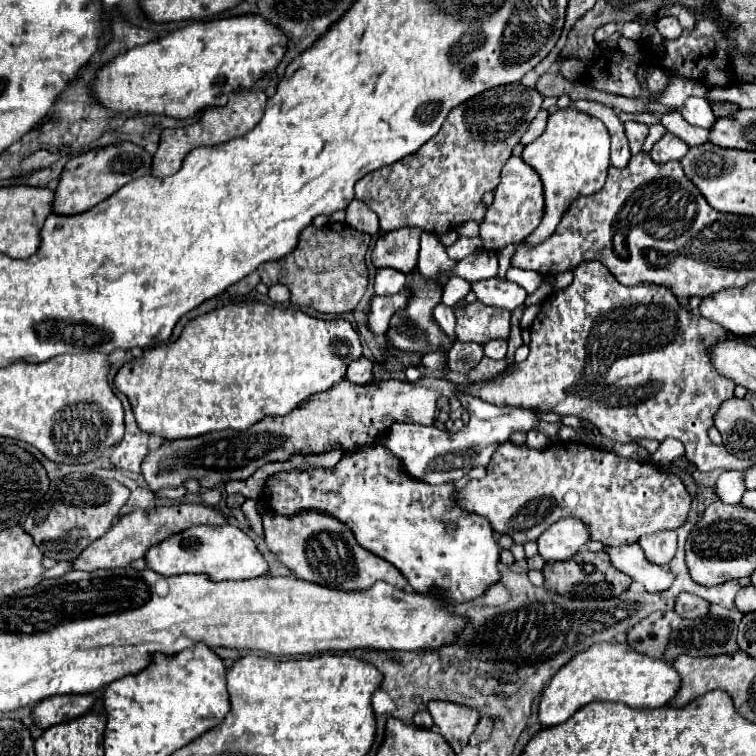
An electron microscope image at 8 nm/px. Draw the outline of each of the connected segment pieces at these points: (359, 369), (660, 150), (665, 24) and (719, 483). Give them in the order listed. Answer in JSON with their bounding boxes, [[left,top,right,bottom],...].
[[346,358,374,384],[650,134,690,162],[656,16,682,40],[714,472,746,504]]

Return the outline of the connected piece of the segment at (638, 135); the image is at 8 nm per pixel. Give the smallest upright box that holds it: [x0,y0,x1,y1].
[626,122,648,154]

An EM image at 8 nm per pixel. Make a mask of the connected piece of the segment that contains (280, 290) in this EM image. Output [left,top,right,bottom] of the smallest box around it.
[268,284,290,304]

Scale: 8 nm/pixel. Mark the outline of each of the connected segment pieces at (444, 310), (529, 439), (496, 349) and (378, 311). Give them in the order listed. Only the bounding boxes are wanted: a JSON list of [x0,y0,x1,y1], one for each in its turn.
[[434,300,466,340],[526,430,548,450],[484,340,508,360],[368,288,410,334]]

